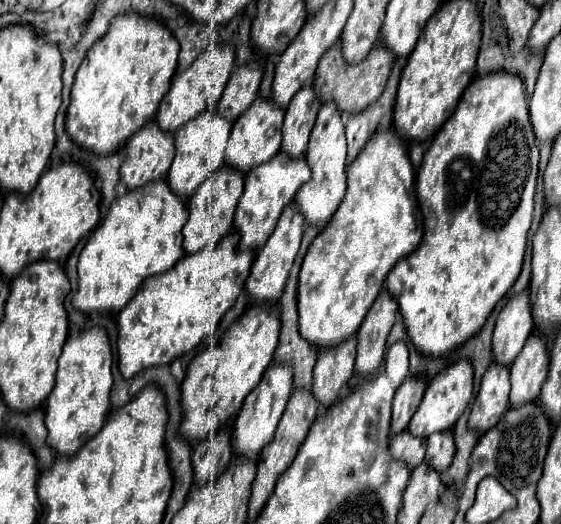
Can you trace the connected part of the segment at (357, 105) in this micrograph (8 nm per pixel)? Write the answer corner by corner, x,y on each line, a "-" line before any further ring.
338,41
332,45
332,49
328,49
328,53
324,53
316,69
316,79
314,79
316,97
320,97
322,103
334,101
342,113
360,113
366,107
370,107
384,91
392,71
392,63
394,63
394,55
384,45
374,45
362,63
348,65
342,59
342,45

